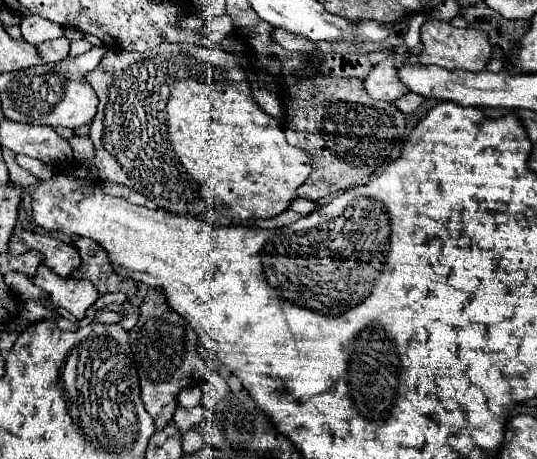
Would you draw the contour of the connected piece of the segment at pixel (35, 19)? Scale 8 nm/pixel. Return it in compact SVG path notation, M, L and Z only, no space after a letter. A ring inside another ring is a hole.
M25 16L19 26L21 26L23 40L29 44L41 44L41 42L55 40L55 38L63 36L61 26L57 26L55 22L49 22L41 16Z

